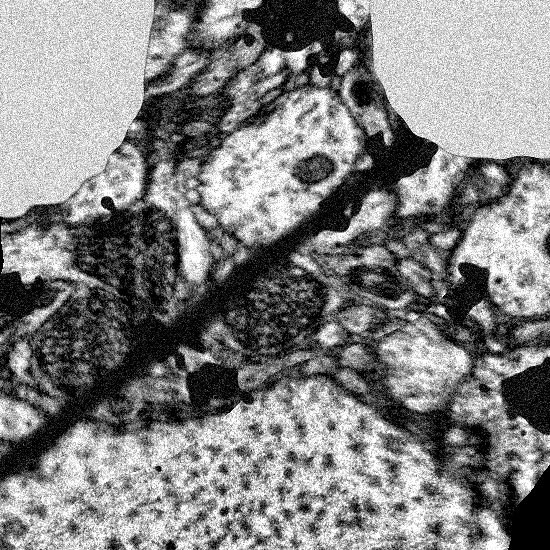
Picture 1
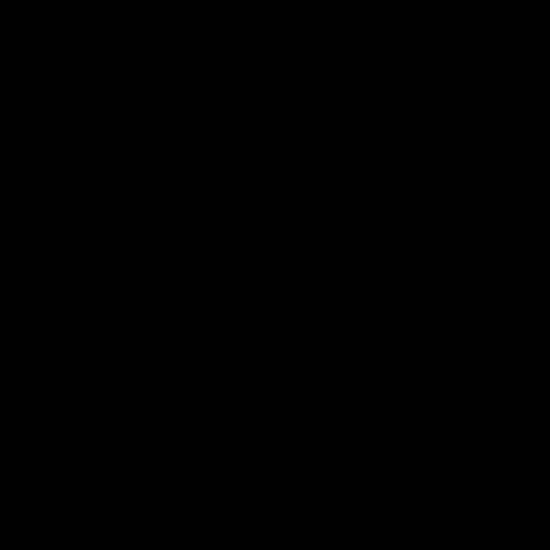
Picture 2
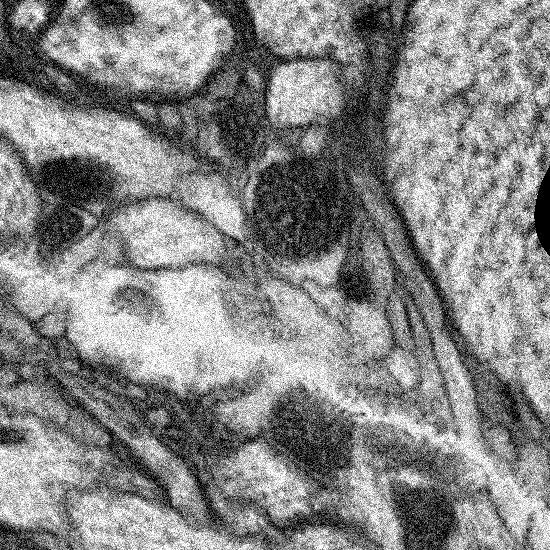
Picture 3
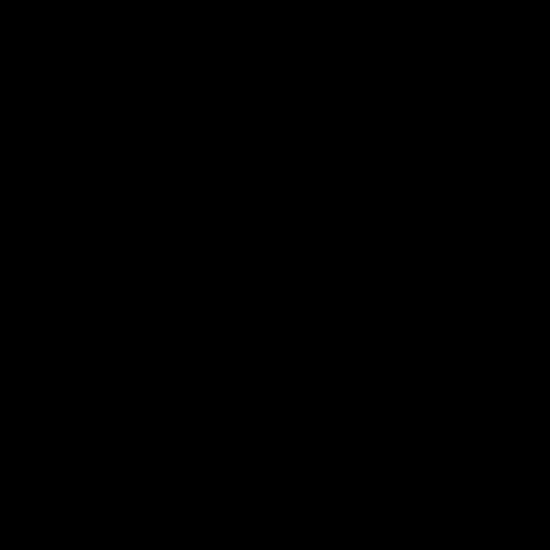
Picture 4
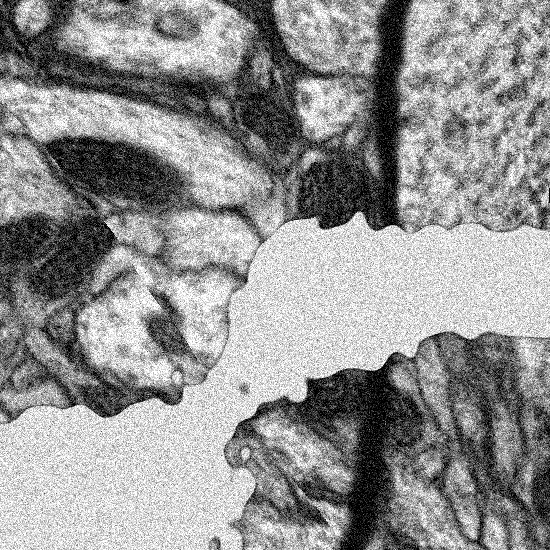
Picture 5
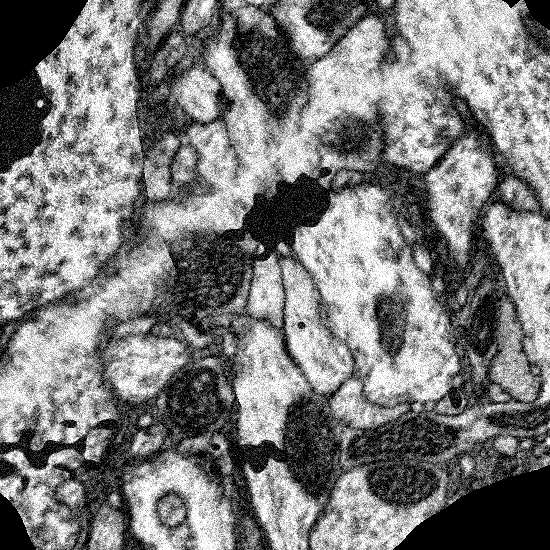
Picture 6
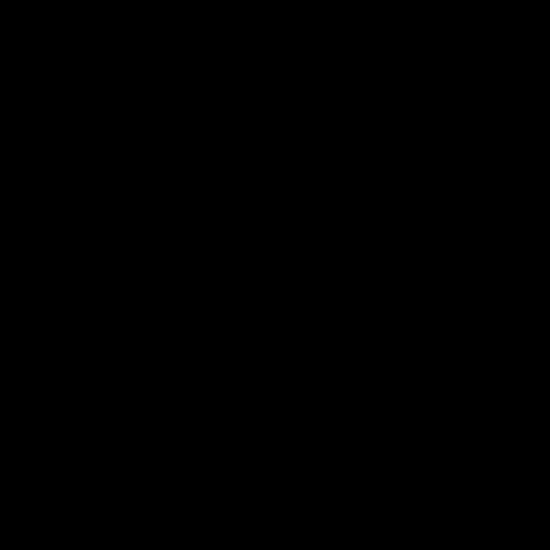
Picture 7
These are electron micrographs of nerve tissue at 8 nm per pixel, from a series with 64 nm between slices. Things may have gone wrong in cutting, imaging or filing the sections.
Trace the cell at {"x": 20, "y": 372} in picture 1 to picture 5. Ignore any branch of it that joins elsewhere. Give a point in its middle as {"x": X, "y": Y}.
{"x": 429, "y": 465}

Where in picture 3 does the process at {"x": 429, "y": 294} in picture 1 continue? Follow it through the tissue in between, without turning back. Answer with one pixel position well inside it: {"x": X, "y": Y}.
{"x": 222, "y": 87}

